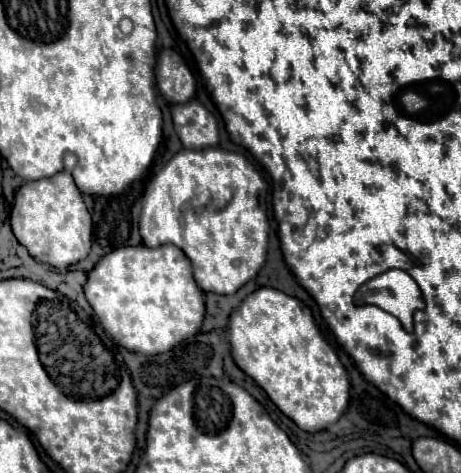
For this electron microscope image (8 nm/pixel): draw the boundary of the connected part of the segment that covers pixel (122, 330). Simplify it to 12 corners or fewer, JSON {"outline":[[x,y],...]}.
{"outline":[[174,245],[120,247],[86,299],[114,341],[158,355],[194,335],[204,291]]}

